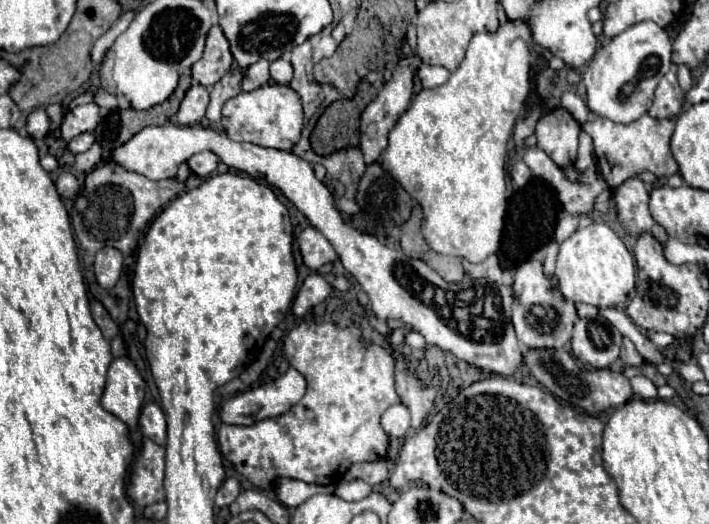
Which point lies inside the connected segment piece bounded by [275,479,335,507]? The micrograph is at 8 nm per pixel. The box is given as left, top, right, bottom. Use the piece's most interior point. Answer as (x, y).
(291, 493)

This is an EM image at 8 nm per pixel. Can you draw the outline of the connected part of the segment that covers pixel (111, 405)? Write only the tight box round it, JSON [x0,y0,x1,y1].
[101,357,145,431]

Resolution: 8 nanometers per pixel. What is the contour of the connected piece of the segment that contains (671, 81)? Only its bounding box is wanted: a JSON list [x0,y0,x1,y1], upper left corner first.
[651,65,685,119]

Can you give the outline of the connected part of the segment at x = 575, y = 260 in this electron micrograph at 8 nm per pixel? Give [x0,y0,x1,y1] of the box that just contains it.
[557,223,635,309]

